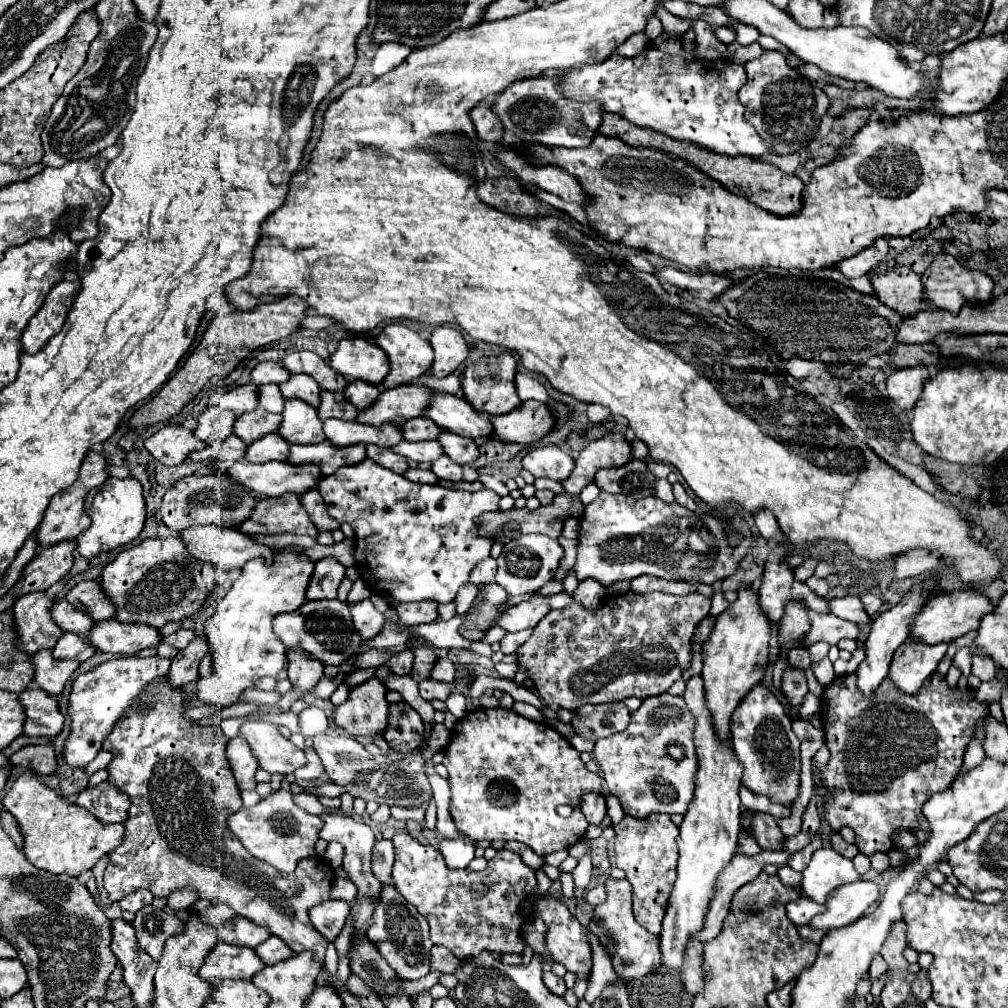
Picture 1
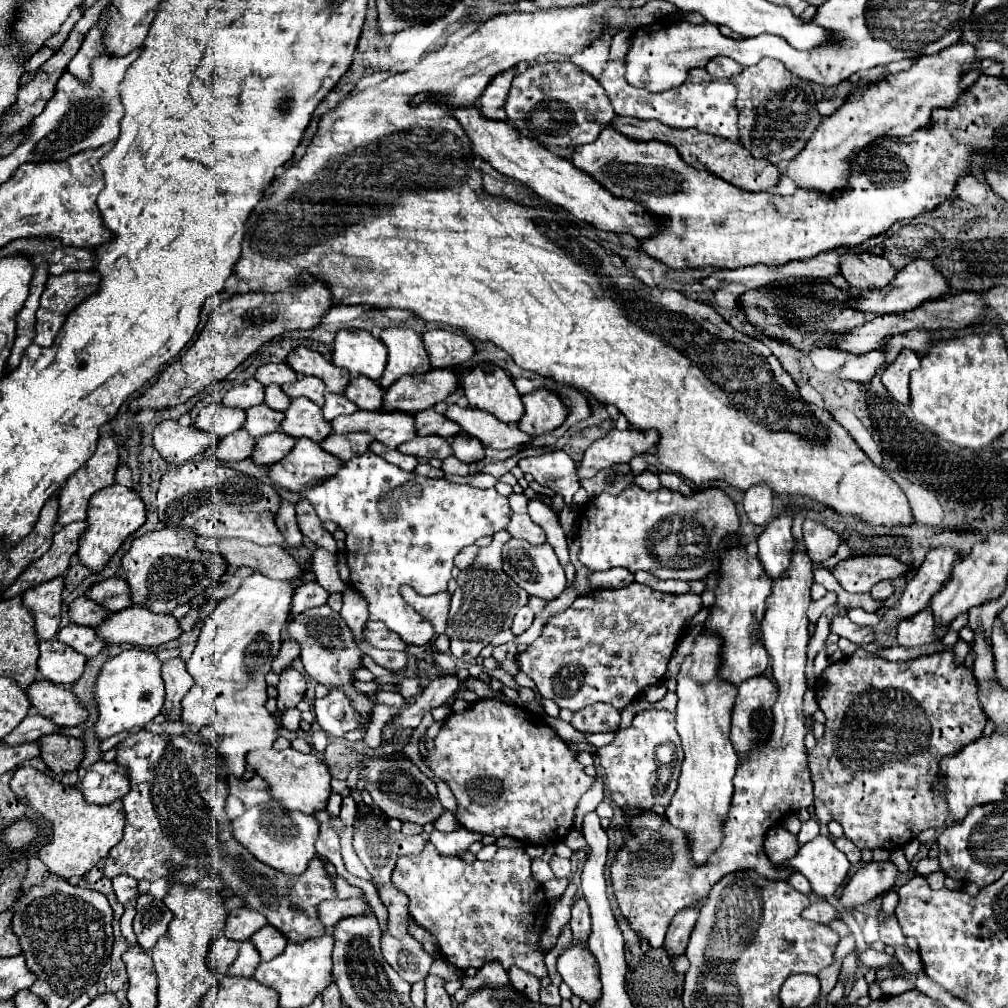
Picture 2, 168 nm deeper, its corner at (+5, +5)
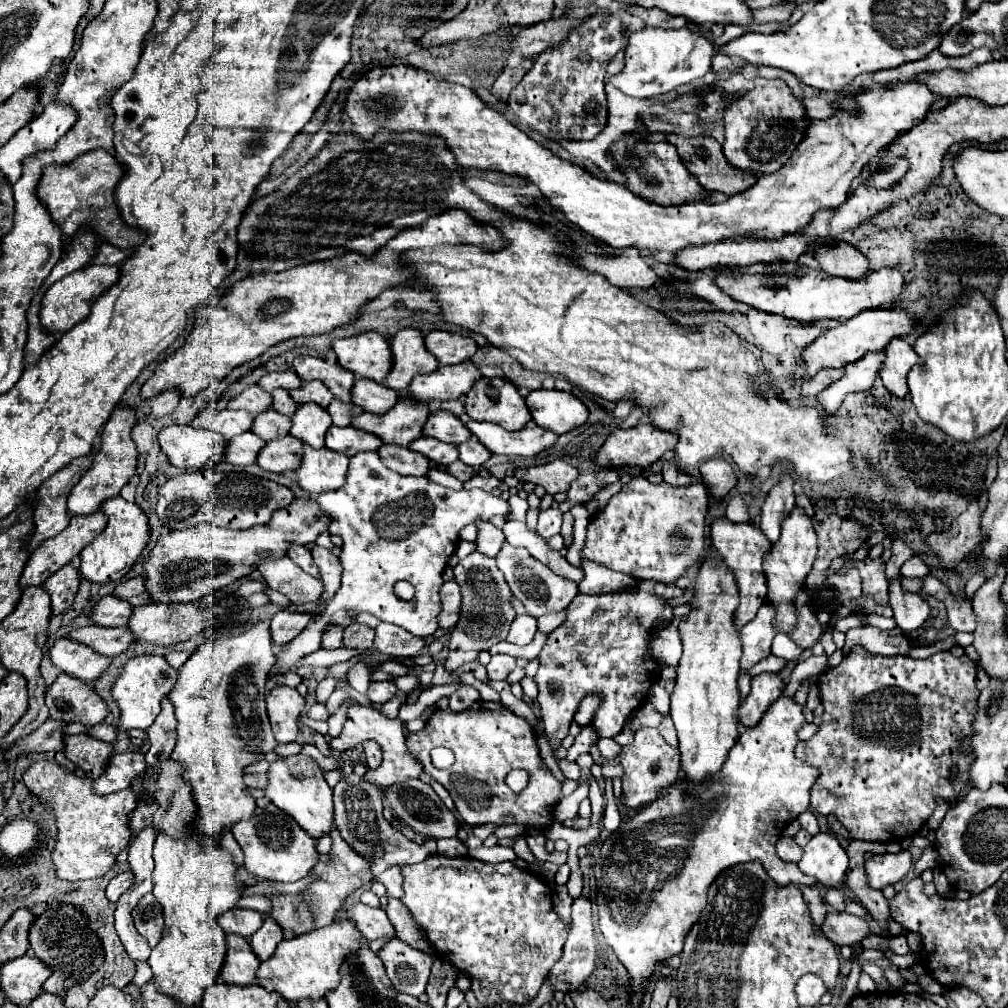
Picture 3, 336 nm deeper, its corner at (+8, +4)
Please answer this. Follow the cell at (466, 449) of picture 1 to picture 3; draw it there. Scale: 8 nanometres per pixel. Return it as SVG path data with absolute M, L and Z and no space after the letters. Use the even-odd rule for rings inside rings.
M474 435L468 441L460 443L458 451L460 451L460 461L466 465L472 465L472 467L484 465L490 457L490 451L486 451L486 447L482 447L482 443L478 443L478 439L474 439Z

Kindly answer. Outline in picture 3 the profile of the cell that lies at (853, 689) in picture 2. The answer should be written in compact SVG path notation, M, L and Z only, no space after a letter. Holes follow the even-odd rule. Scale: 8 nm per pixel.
M854 647L844 661L838 667L830 667L818 677L818 689L820 689L820 701L824 705L824 715L822 715L822 725L818 733L810 741L800 741L796 745L796 757L812 767L818 769L818 779L814 781L810 789L810 805L814 813L820 815L834 815L850 833L852 839L858 841L878 841L878 843L902 843L906 839L916 837L922 827L926 825L928 817L934 813L940 801L948 801L950 805L956 803L956 799L966 791L966 767L968 759L966 755L958 755L958 743L970 735L970 727L976 719L978 713L978 689L976 689L976 671L978 663L974 663L970 657L954 657L950 651L940 651L928 659L910 659L904 655L894 655L894 657L884 657L884 655L874 655L864 651L862 647ZM952 767L958 769L956 779L950 779Z

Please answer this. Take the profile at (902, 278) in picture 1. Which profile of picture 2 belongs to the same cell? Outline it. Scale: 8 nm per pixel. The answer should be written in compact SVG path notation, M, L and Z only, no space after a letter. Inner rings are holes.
M841 252L841 270L839 274L849 282L853 290L875 290L885 288L897 274L889 260L863 252Z

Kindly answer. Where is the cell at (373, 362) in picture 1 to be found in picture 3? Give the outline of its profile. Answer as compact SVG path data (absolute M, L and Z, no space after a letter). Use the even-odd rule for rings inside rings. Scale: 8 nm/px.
M366 331L346 339L334 339L332 349L338 363L344 369L354 371L356 377L382 383L386 371L390 371L390 345L380 333Z

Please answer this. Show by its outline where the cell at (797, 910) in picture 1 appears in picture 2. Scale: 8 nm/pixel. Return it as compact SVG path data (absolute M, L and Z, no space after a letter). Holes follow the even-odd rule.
M815 900L807 910L803 910L803 918L819 922L819 924L829 924L831 920L839 918L839 912L825 900Z

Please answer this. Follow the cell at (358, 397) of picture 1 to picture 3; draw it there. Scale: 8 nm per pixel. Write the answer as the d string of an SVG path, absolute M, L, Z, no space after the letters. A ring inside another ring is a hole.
M358 379L352 387L352 403L368 413L384 415L398 401L398 391L374 383L370 379Z

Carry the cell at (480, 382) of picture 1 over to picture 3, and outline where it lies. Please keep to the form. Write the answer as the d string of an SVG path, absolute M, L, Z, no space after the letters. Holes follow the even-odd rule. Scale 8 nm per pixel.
M480 377L468 391L464 407L470 419L498 423L510 431L518 431L530 421L518 389L502 377Z

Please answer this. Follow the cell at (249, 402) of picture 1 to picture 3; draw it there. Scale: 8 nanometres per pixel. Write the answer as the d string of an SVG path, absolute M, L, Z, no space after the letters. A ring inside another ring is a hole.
M250 385L240 395L228 401L228 409L244 409L252 415L258 415L270 407L270 393L262 391L258 385Z

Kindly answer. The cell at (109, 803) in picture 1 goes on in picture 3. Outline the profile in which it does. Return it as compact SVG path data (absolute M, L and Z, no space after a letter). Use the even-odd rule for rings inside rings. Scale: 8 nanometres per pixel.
M120 753L112 755L102 775L92 781L96 795L108 795L130 787L130 781L146 769L142 753Z

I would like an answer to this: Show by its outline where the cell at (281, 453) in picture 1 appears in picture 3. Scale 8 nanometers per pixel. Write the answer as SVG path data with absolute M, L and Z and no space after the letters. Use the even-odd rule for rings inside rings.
M286 435L266 443L266 447L258 453L256 461L264 471L282 473L298 467L298 459L302 459L302 441Z

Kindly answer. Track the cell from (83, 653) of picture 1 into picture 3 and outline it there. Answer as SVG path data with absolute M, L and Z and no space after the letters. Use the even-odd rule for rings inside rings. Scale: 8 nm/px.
M98 625L74 629L74 631L70 631L66 635L66 639L76 641L76 643L84 643L90 649L94 649L96 653L104 655L104 657L116 657L116 655L120 655L134 641L132 633L126 627L114 627L114 629L110 629L110 627L98 627Z

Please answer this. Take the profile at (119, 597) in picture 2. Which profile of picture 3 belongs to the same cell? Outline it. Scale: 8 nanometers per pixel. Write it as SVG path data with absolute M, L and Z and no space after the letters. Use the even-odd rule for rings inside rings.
M134 577L134 579L126 579L126 581L118 583L112 595L126 601L126 603L130 603L132 607L150 603L150 599L146 595L146 589L144 589L144 579L142 577Z

